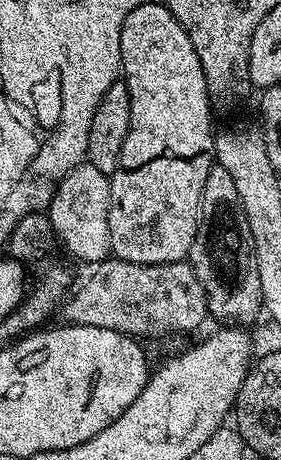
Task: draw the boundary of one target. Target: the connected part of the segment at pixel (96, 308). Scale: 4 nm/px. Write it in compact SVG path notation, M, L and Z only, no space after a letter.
M110 257L97 263L86 282L62 304L59 319L65 325L108 328L131 337L196 329L209 315L209 302L187 261L140 265Z

